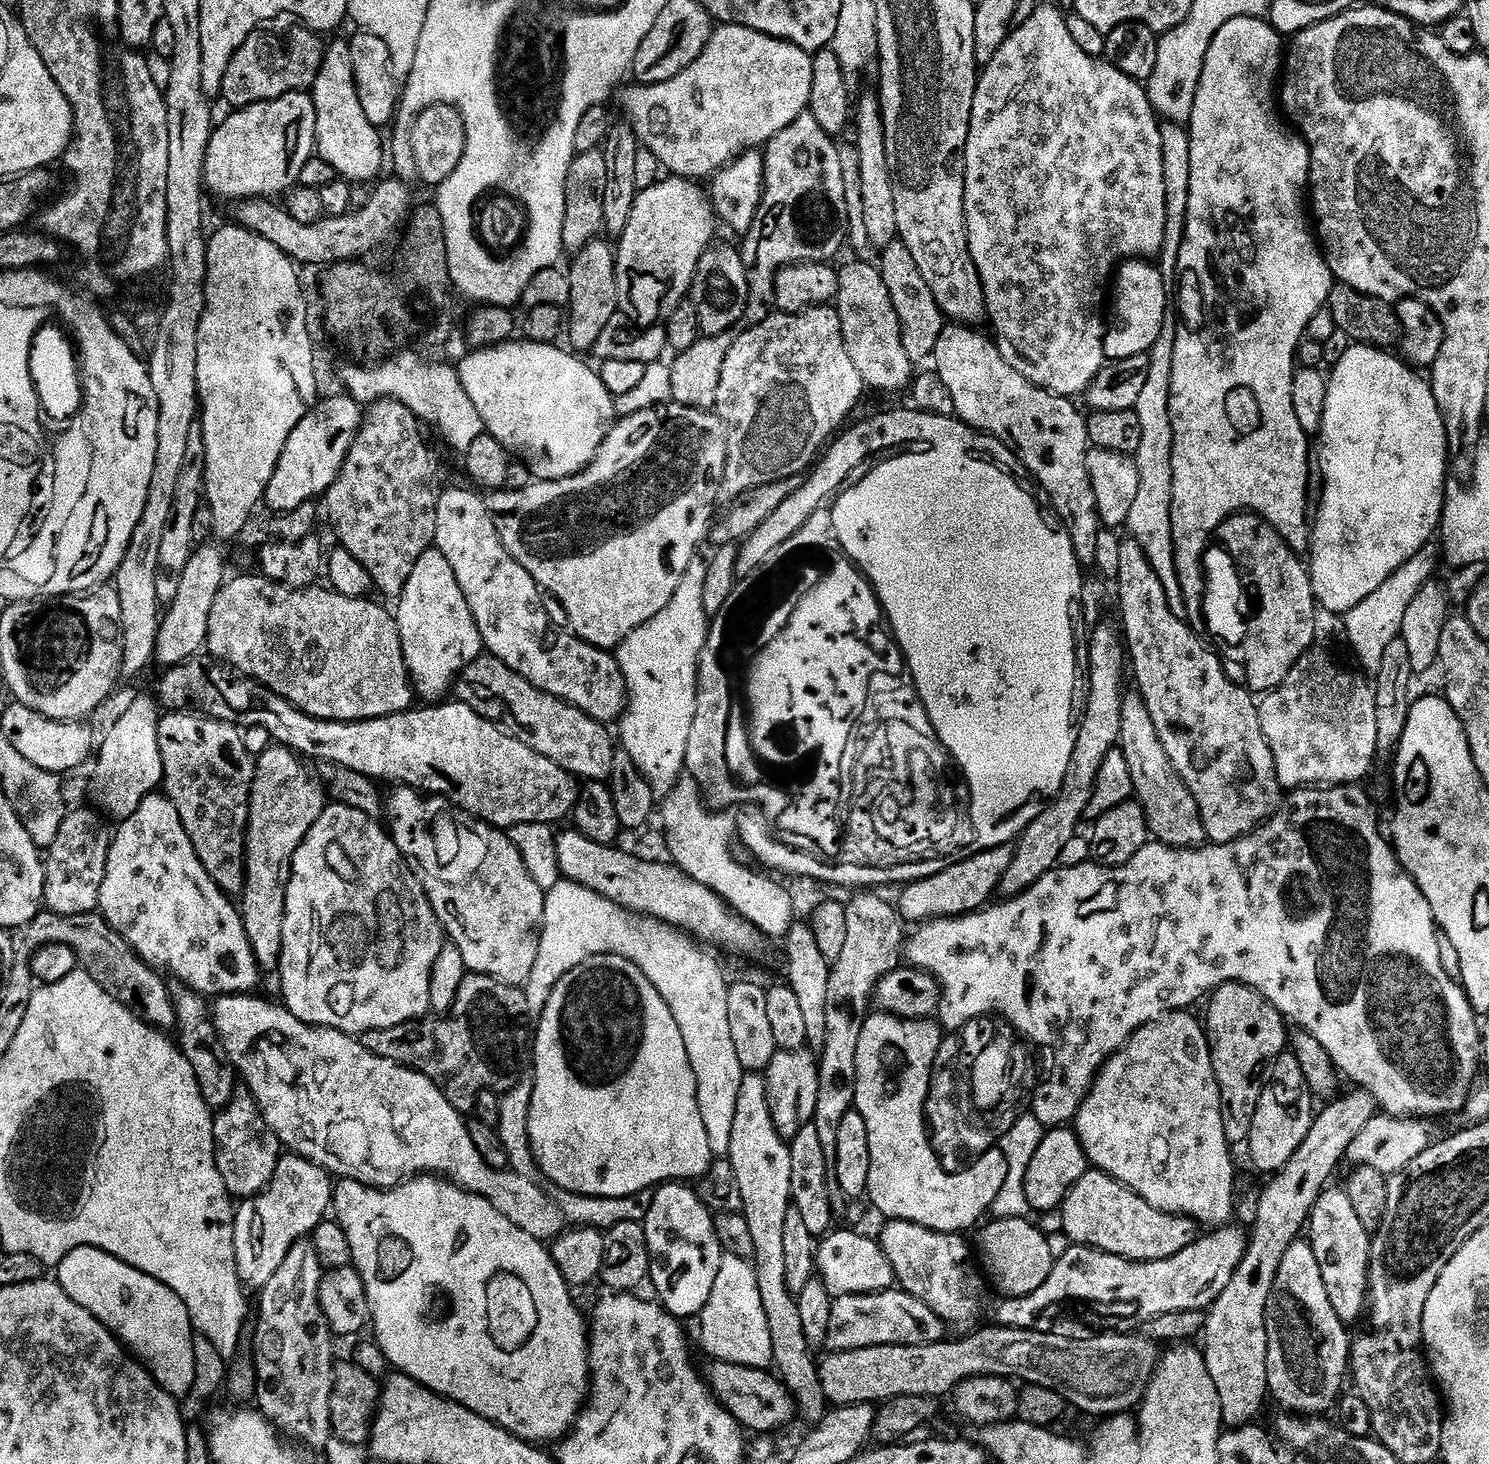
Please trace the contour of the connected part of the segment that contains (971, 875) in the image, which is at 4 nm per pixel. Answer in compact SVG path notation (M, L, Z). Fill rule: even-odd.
M994 844L990 850L982 850L954 866L946 866L933 876L927 876L921 880L914 880L911 884L905 884L899 889L900 900L898 899L898 911L909 925L919 926L929 920L946 920L953 916L966 916L970 912L981 911L1000 891L1002 878L1006 878L1006 870L1014 862L1016 844Z

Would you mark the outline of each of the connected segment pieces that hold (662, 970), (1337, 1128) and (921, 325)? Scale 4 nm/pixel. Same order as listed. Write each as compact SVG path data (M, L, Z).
M553 825L514 826L510 829L510 835L518 854L522 854L526 870L530 870L530 878L534 878L540 888L547 890L538 956L531 976L523 987L528 1015L540 1017L554 985L566 974L570 974L574 966L589 958L621 956L634 962L634 966L638 966L638 970L650 978L654 990L662 994L662 1002L666 1002L674 1014L682 1031L682 1042L686 1042L686 1054L690 1054L690 1066L698 1086L698 1110L702 1110L702 1122L706 1122L712 1155L716 1158L727 1157L730 1133L734 1131L738 1089L746 1073L742 1062L738 1062L734 1038L731 1037L727 1009L730 984L726 982L719 962L711 956L713 953L705 950L692 936L681 932L679 928L639 912L628 912L602 894L575 884L573 880L563 879L558 866L558 832Z
M1352 1090L1356 1092L1348 1092L1337 1095L1331 1102L1323 1105L1324 1109L1315 1113L1312 1125L1310 1126L1310 1134L1306 1134L1306 1138L1302 1142L1302 1146L1298 1146L1298 1150L1294 1150L1294 1158L1290 1158L1290 1162L1286 1162L1286 1166L1282 1166L1280 1172L1275 1173L1271 1177L1272 1180L1264 1188L1264 1193L1260 1196L1260 1201L1256 1204L1256 1221L1252 1224L1252 1232L1248 1236L1248 1248L1244 1252L1242 1262L1238 1262L1238 1270L1234 1270L1234 1278L1230 1278L1230 1286L1226 1286L1226 1290L1222 1290L1222 1294L1214 1301L1212 1305L1207 1309L1206 1319L1204 1322L1204 1330L1202 1333L1202 1351L1204 1354L1204 1361L1206 1366L1210 1370L1210 1378L1214 1378L1214 1386L1218 1386L1218 1402L1222 1406L1222 1418L1224 1419L1223 1427L1231 1430L1233 1428L1243 1428L1246 1424L1251 1424L1257 1418L1256 1415L1264 1408L1264 1399L1269 1399L1270 1393L1268 1391L1268 1335L1266 1334L1266 1302L1270 1298L1272 1293L1272 1287L1274 1286L1274 1278L1278 1274L1278 1266L1282 1266L1282 1258L1286 1254L1286 1250L1290 1250L1290 1246L1295 1240L1301 1239L1302 1233L1305 1231L1306 1225L1311 1217L1312 1208L1318 1202L1320 1193L1325 1188L1329 1187L1332 1175L1336 1172L1336 1167L1340 1163L1345 1163L1348 1147L1350 1142L1354 1142L1354 1138L1358 1138L1358 1134L1366 1127L1366 1122L1370 1122L1370 1118L1374 1118L1378 1115L1378 1105L1376 1099L1370 1095L1369 1092L1363 1090Z
M902 242L884 248L879 256L880 273L886 282L886 290L890 290L890 298L898 314L898 322L902 330L902 346L906 346L906 354L914 362L920 362L927 356L929 359L936 351L946 317L940 311L938 302L934 302L934 294L930 294L930 286L926 286L926 278L922 278L922 270L918 270L918 262L914 262L914 254L910 254L910 250L906 250Z

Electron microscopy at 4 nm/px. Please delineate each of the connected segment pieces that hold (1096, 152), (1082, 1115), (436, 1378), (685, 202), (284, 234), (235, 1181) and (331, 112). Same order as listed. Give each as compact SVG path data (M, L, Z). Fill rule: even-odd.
M1048 2L1041 3L1040 8L1034 10L1034 14L1030 14L1030 19L1025 24L1013 27L1012 31L1008 33L1006 42L1002 42L998 54L994 54L994 58L990 58L990 62L983 65L982 71L979 73L976 82L976 93L974 94L972 117L970 118L970 134L964 147L964 213L966 214L966 222L968 223L970 254L974 258L974 266L978 266L978 274L982 278L982 286L986 294L986 306L988 307L987 319L990 321L990 324L992 320L993 330L991 329L991 331L994 333L994 339L998 350L1002 354L1002 358L1006 358L1006 362L1010 362L1010 366L1014 366L1014 370L1018 370L1018 374L1030 378L1030 382L1034 382L1040 388L1045 388L1048 392L1053 392L1056 396L1076 398L1079 392L1080 395L1087 393L1090 382L1094 382L1094 378L1105 366L1104 333L1106 331L1106 316L1105 313L1102 314L1100 311L1103 308L1105 311L1106 285L1109 283L1114 269L1125 260L1155 257L1164 244L1164 235L1166 234L1166 182L1162 178L1161 127L1161 121L1158 119L1156 111L1152 108L1152 103L1148 100L1145 85L1141 81L1132 80L1126 74L1122 74L1122 70L1118 70L1114 65L1108 63L1107 59L1086 54L1086 51L1082 50L1074 42L1073 35L1067 30L1067 15L1052 2L1051 4L1048 4Z
M1188 1010L1169 1012L1162 1018L1138 1029L1128 1039L1127 1044L1101 1066L1100 1073L1096 1075L1096 1080L1088 1092L1088 1097L1084 1099L1078 1110L1074 1121L1074 1131L1082 1142L1089 1165L1095 1171L1105 1172L1107 1176L1113 1176L1119 1184L1125 1184L1127 1188L1137 1192L1143 1200L1150 1202L1150 1206L1163 1212L1171 1212L1174 1216L1189 1216L1200 1226L1204 1226L1204 1224L1224 1226L1231 1221L1228 1219L1232 1216L1232 1191L1236 1188L1236 1168L1232 1165L1233 1149L1226 1138L1226 1130L1222 1130L1222 1102L1220 1101L1220 1087L1214 1078L1212 1047L1208 1045L1208 1033L1205 1025L1201 1021L1199 1024L1191 1016L1192 1014Z
M421 1174L407 1182L400 1182L397 1188L373 1188L370 1184L363 1184L357 1180L341 1179L334 1188L334 1219L346 1230L346 1239L350 1242L352 1251L351 1267L358 1270L362 1282L366 1286L366 1296L370 1298L372 1311L371 1327L376 1327L374 1339L378 1346L382 1346L382 1354L386 1354L389 1365L399 1370L411 1380L417 1380L423 1388L436 1392L439 1396L447 1396L450 1400L457 1400L462 1406L474 1410L482 1418L494 1422L499 1428L505 1428L520 1440L526 1440L533 1446L547 1445L547 1440L559 1442L572 1430L572 1425L580 1416L590 1391L590 1324L580 1313L576 1305L573 1289L562 1278L558 1266L554 1266L551 1251L541 1241L535 1240L526 1230L518 1230L506 1214L494 1210L486 1198L453 1184L447 1178L437 1178L432 1174ZM436 1291L445 1292L452 1305L448 1312L452 1320L436 1321L424 1316L428 1307L436 1300Z
M661 178L654 186L639 189L636 193L634 210L630 210L630 222L626 222L626 230L618 237L618 247L615 249L616 286L619 295L628 299L627 311L641 329L667 321L679 304L686 300L692 291L698 262L709 244L713 243L715 236L712 235L716 232L718 217L709 193L705 189L703 192L700 186L687 178Z
M397 178L383 180L375 185L376 193L369 198L365 208L357 207L346 216L325 216L316 224L303 224L288 213L287 207L280 205L279 208L275 199L261 198L239 201L235 205L235 223L239 227L249 228L252 232L264 236L266 242L274 242L278 250L285 252L300 266L303 264L337 266L348 261L359 261L361 258L368 258L371 252L386 247L396 235L400 236L413 214L414 202L412 192L408 189L409 185Z
M247 1090L237 1091L235 1098L215 1113L212 1125L216 1165L218 1174L222 1174L222 1182L226 1182L226 1190L234 1198L257 1196L274 1178L274 1170L282 1155L282 1145L274 1130L268 1127L252 1093Z
M347 39L336 40L325 47L320 73L310 89L318 114L316 152L323 160L330 162L330 166L334 166L337 177L349 182L372 179L375 181L384 168L384 158L386 162L386 140L385 137L384 140L380 137L383 136L381 129L372 125L370 118L366 118L366 113L362 110L352 63L350 43Z

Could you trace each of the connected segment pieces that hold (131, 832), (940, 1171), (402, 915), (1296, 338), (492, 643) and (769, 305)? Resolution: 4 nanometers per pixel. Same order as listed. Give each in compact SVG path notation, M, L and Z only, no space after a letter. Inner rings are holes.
M163 794L150 795L140 803L138 810L134 810L134 814L130 814L130 818L123 820L117 828L120 829L115 829L114 835L111 837L108 861L106 862L106 874L102 881L98 907L100 915L104 918L105 925L109 929L113 928L121 936L119 939L132 947L151 968L167 974L173 981L185 984L188 988L192 988L205 997L219 998L221 996L255 993L257 991L256 987L259 984L261 987L262 984L262 969L259 962L254 958L250 938L246 938L246 926L243 918L240 917L240 909L235 903L231 904L228 901L231 900L229 893L222 891L214 882L214 878L210 878L210 874L206 874L206 866L202 866L190 838L186 835L186 826L182 826L182 818L178 818L178 810L174 810L174 802L170 802L167 796Z
M882 1011L869 1015L862 1026L862 1038L858 1038L858 1082L854 1110L866 1118L866 1130L870 1130L870 1182L866 1196L871 1207L875 1211L877 1208L888 1220L914 1222L935 1232L964 1234L967 1228L975 1229L989 1215L994 1198L998 1198L998 1190L1002 1190L1006 1183L1008 1167L1006 1154L1002 1154L999 1146L989 1147L979 1157L980 1164L973 1168L965 1167L951 1173L940 1165L940 1159L928 1140L924 1103L928 1100L932 1067L941 1039L942 1028L935 1019L904 1020Z
M329 803L324 813L318 818L318 822L314 822L310 834L306 834L302 846L298 846L294 854L282 922L282 954L278 969L279 995L284 996L283 1007L287 1008L290 1014L294 1014L294 1018L312 1024L316 1028L333 1028L349 1034L386 1030L394 1026L423 1021L432 1007L430 978L434 970L434 962L438 960L438 954L442 954L444 949L446 933L440 924L438 914L434 914L434 906L428 901L428 895L424 893L421 877L418 878L412 873L413 865L398 850L391 835L383 827L380 829L376 823L373 817L362 814L362 810L354 810L345 804Z
M1243 16L1242 18L1234 18L1230 22L1226 22L1226 26L1222 26L1222 30L1218 30L1218 34L1214 34L1214 42L1210 42L1210 50L1206 50L1206 62L1202 66L1202 78L1198 82L1198 90L1194 98L1194 110L1192 111L1192 119L1187 125L1188 137L1190 138L1190 206L1186 214L1186 230L1184 231L1184 241L1180 247L1178 254L1178 262L1176 263L1176 271L1178 273L1178 281L1180 280L1180 312L1178 311L1178 327L1176 330L1176 341L1174 342L1174 362L1172 363L1172 377L1170 378L1170 418L1172 419L1172 469L1174 470L1174 482L1172 483L1172 541L1174 542L1174 566L1178 574L1178 582L1182 586L1182 598L1186 602L1187 623L1193 632L1200 634L1205 631L1204 623L1204 590L1206 587L1206 577L1204 574L1204 553L1207 552L1210 541L1215 537L1218 526L1222 526L1222 522L1226 522L1229 516L1237 515L1243 511L1251 512L1258 516L1263 516L1268 520L1274 530L1278 530L1278 534L1297 554L1304 554L1309 551L1310 541L1312 538L1312 524L1310 523L1310 508L1308 512L1308 442L1310 436L1304 432L1302 425L1298 422L1298 417L1294 412L1294 403L1291 401L1292 377L1294 375L1294 365L1297 363L1297 348L1301 341L1305 339L1310 322L1314 318L1314 314L1318 314L1328 302L1328 295L1334 283L1334 277L1328 264L1324 261L1324 253L1318 243L1317 237L1314 235L1313 225L1310 223L1309 213L1306 211L1306 193L1309 191L1308 171L1310 170L1310 154L1308 153L1308 143L1304 141L1303 136L1297 134L1282 119L1278 108L1278 81L1282 76L1282 61L1286 56L1286 48L1282 43L1282 37L1279 32L1273 30L1267 19L1258 16Z
M448 488L445 492L443 489L437 495L434 547L446 557L446 562L450 562L454 578L458 578L458 586L462 586L462 594L470 606L470 614L474 614L474 622L478 626L478 634L485 649L506 666L510 666L510 670L529 680L538 690L565 700L567 704L590 714L590 718L599 720L601 724L608 726L611 725L611 720L612 723L619 721L628 707L628 687L615 655L611 651L588 644L575 634L556 636L552 640L552 632L548 629L548 612L544 609L545 597L540 585L506 550L491 516L488 515L484 496L479 491L468 488Z
M803 112L786 130L782 130L763 149L764 157L764 193L758 206L758 214L748 231L743 233L744 248L742 255L748 279L748 305L744 319L739 320L730 330L717 336L701 335L694 346L679 353L676 361L671 361L671 399L684 408L715 409L718 402L718 382L722 382L722 365L726 354L734 342L746 329L758 326L766 317L773 315L776 307L776 276L791 264L823 264L835 261L835 256L845 250L849 243L848 214L846 206L845 179L842 178L841 159L837 141L818 126L811 112Z

